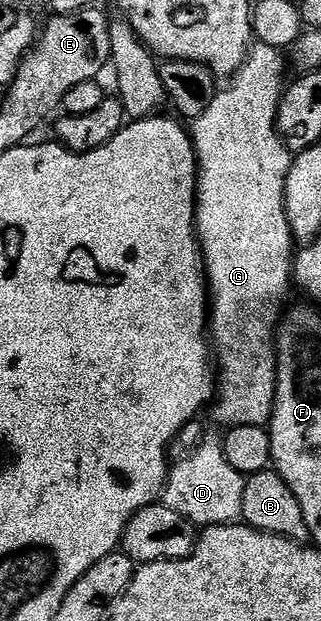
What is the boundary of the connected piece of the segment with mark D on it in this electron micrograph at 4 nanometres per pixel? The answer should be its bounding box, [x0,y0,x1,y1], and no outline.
[163,437,246,529]

